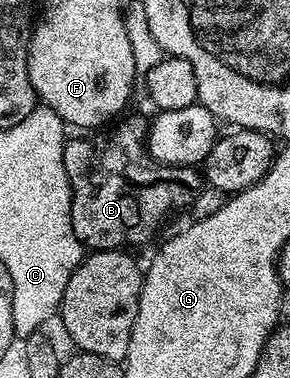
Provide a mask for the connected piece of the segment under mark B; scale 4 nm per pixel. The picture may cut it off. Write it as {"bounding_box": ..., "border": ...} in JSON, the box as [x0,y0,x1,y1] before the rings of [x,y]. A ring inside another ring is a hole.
{"bounding_box":[64,115,204,251],"border":[[[134,115],[131,119],[123,118],[118,128],[111,133],[106,139],[106,144],[102,147],[102,152],[90,151],[90,143],[86,139],[67,138],[66,148],[64,149],[64,169],[68,173],[68,181],[70,182],[70,192],[72,193],[72,229],[76,233],[76,237],[82,242],[83,248],[90,251],[117,251],[119,249],[135,249],[141,243],[146,243],[158,231],[158,226],[166,219],[166,214],[173,207],[189,208],[193,204],[194,198],[204,189],[204,175],[198,167],[173,167],[167,163],[156,161],[146,150],[146,132],[148,130],[147,120],[141,119],[140,116]]]}

